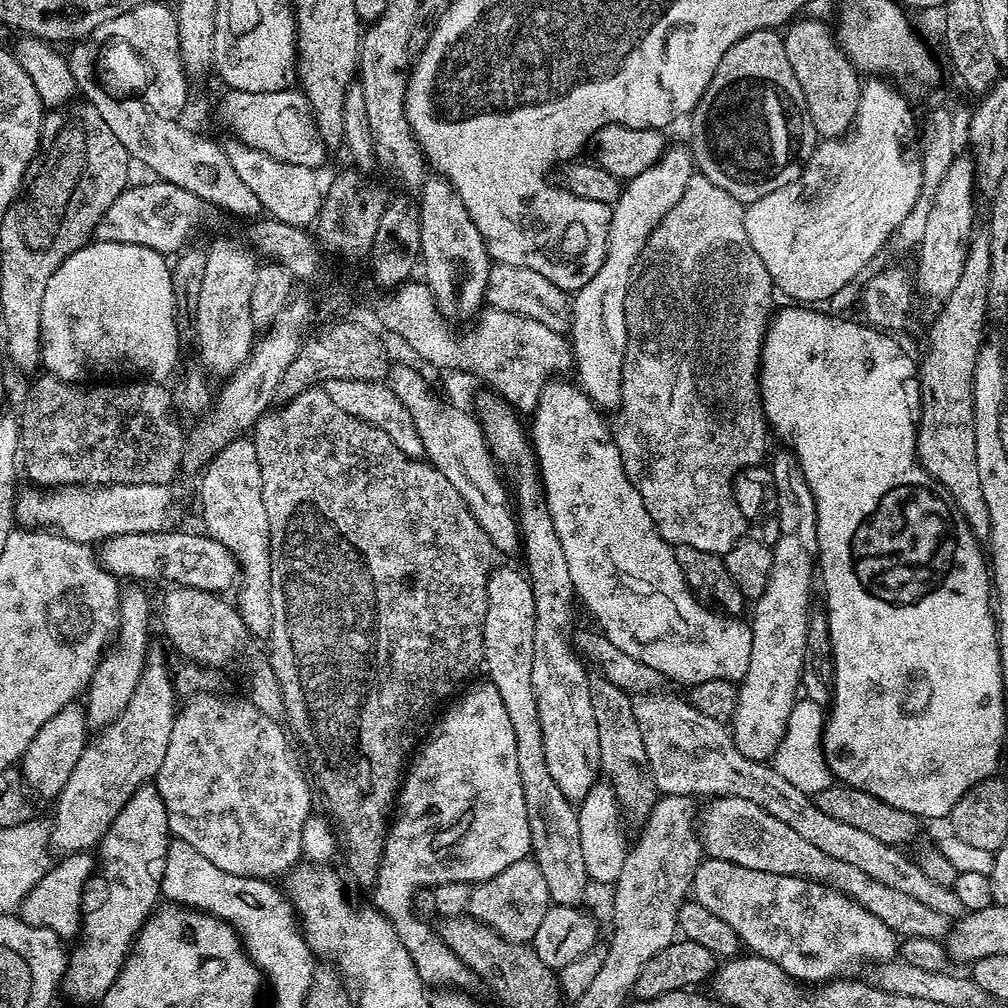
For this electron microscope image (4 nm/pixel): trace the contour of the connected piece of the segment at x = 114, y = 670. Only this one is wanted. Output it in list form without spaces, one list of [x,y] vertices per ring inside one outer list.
[[[132,586],[136,588],[125,587],[120,593],[120,621],[116,627],[116,635],[114,643],[100,657],[98,666],[92,675],[92,681],[88,683],[86,689],[86,697],[88,696],[88,704],[83,705],[85,716],[88,717],[89,729],[99,730],[106,727],[110,722],[114,722],[122,714],[122,710],[126,710],[126,706],[130,702],[130,698],[134,694],[134,690],[138,686],[138,678],[144,669],[144,662],[148,658],[150,645],[148,645],[148,619],[152,616],[152,608],[148,605],[148,596],[143,592],[143,587]]]

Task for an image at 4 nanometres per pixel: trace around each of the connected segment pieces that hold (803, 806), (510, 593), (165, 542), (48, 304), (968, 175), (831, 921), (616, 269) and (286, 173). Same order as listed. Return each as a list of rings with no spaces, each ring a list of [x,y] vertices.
[[[653,690],[647,694],[640,694],[632,701],[634,718],[638,718],[638,730],[642,730],[642,742],[646,742],[646,758],[650,758],[650,770],[654,774],[654,782],[657,789],[665,796],[691,796],[693,798],[715,798],[721,796],[737,796],[738,798],[749,799],[750,802],[757,803],[763,810],[768,811],[781,822],[786,822],[795,833],[802,834],[803,838],[813,846],[818,846],[823,853],[831,858],[836,858],[841,862],[848,862],[853,866],[858,866],[858,870],[863,870],[879,881],[884,886],[899,890],[902,894],[908,894],[916,900],[922,902],[924,906],[929,906],[932,910],[937,910],[949,920],[960,919],[966,914],[965,906],[958,899],[958,894],[952,888],[944,887],[926,876],[922,872],[919,863],[907,856],[907,851],[901,850],[894,845],[887,845],[880,842],[871,834],[866,834],[863,830],[858,830],[855,826],[850,826],[840,822],[835,818],[830,818],[815,804],[813,797],[807,792],[798,790],[798,786],[790,786],[782,774],[772,767],[771,763],[762,760],[751,760],[746,758],[738,750],[738,746],[732,741],[732,733],[721,721],[714,718],[706,718],[706,714],[698,714],[687,699],[676,696],[663,696],[663,691]]]
[[[493,567],[486,586],[486,614],[484,615],[484,662],[487,679],[496,687],[510,717],[514,730],[514,747],[518,754],[518,775],[522,778],[522,794],[526,798],[526,822],[530,822],[531,855],[546,878],[552,904],[581,903],[584,891],[590,887],[586,862],[582,862],[582,842],[578,834],[578,811],[566,799],[549,767],[546,766],[542,725],[531,681],[534,653],[535,598],[532,583],[523,571],[516,568]]]
[[[165,530],[162,532],[143,532],[142,534],[118,534],[117,536],[109,536],[107,540],[103,541],[98,548],[98,559],[100,565],[104,567],[111,576],[123,578],[123,576],[133,576],[133,581],[144,582],[140,580],[169,580],[169,585],[183,586],[185,588],[197,588],[203,592],[214,592],[217,594],[227,593],[227,588],[237,583],[238,569],[236,566],[236,559],[230,550],[226,550],[226,546],[222,546],[222,542],[218,542],[213,536],[201,534],[196,532],[172,532],[173,530]]]
[[[96,240],[89,242],[79,248],[74,254],[70,254],[54,270],[50,282],[46,282],[46,295],[42,298],[42,330],[40,331],[40,358],[43,367],[51,375],[60,380],[71,380],[73,382],[104,382],[109,378],[147,378],[152,382],[160,382],[172,372],[176,359],[180,356],[180,328],[176,325],[178,309],[174,290],[172,289],[172,270],[165,253],[155,252],[146,246],[134,246],[122,242],[102,242]]]
[[[955,157],[945,178],[940,182],[932,209],[925,225],[924,238],[918,247],[917,287],[930,298],[943,300],[953,292],[961,278],[962,266],[968,252],[968,243],[974,235],[975,161],[971,157]]]
[[[704,858],[696,868],[690,892],[696,902],[722,918],[734,930],[745,949],[765,956],[770,962],[782,966],[793,980],[808,986],[843,977],[863,960],[883,962],[897,955],[897,933],[891,932],[877,916],[870,914],[870,910],[826,882],[808,880],[804,876],[764,873],[734,862]]]
[[[680,144],[665,147],[662,158],[654,166],[642,170],[634,179],[627,181],[623,185],[620,197],[616,203],[611,205],[612,217],[608,227],[608,241],[606,242],[606,258],[602,262],[598,274],[586,282],[574,293],[572,301],[572,324],[570,329],[570,339],[572,342],[572,359],[574,361],[574,374],[577,375],[578,387],[585,392],[601,409],[611,409],[619,405],[620,394],[622,392],[622,366],[624,365],[624,355],[628,345],[628,327],[626,326],[626,310],[624,309],[624,299],[628,293],[628,287],[632,285],[634,269],[640,263],[640,255],[648,241],[648,235],[656,229],[678,206],[678,198],[686,194],[686,186],[690,186],[690,178],[694,174],[694,161],[691,147]]]
[[[232,138],[229,144],[223,145],[226,158],[230,158],[230,166],[254,190],[260,202],[261,209],[271,219],[281,220],[295,228],[308,228],[315,225],[316,215],[320,213],[320,207],[324,204],[325,189],[322,180],[318,177],[317,169],[298,166],[290,162],[282,162],[273,156],[267,156],[262,150],[254,150],[246,146],[238,138]]]

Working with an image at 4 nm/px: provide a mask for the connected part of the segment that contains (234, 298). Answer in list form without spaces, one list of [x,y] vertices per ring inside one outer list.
[[[216,240],[206,248],[206,274],[202,274],[202,290],[194,309],[196,315],[196,344],[200,347],[200,358],[213,377],[227,378],[237,372],[248,360],[258,329],[252,320],[250,296],[254,294],[254,278],[258,267],[258,256],[247,243],[236,240]]]

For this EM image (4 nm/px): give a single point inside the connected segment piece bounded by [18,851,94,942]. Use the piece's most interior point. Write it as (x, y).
(54, 903)

